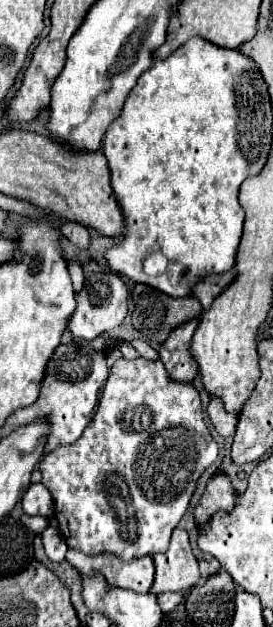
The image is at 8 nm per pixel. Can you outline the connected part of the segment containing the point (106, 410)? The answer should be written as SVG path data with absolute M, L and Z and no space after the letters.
M121 357L109 371L93 423L85 427L73 445L57 447L45 455L39 467L43 473L41 483L53 495L55 517L71 549L81 549L87 555L111 551L123 559L135 559L167 549L171 531L189 507L199 475L215 459L217 443L203 421L195 387L191 383L173 383L161 361L153 363L143 357L127 361Z

